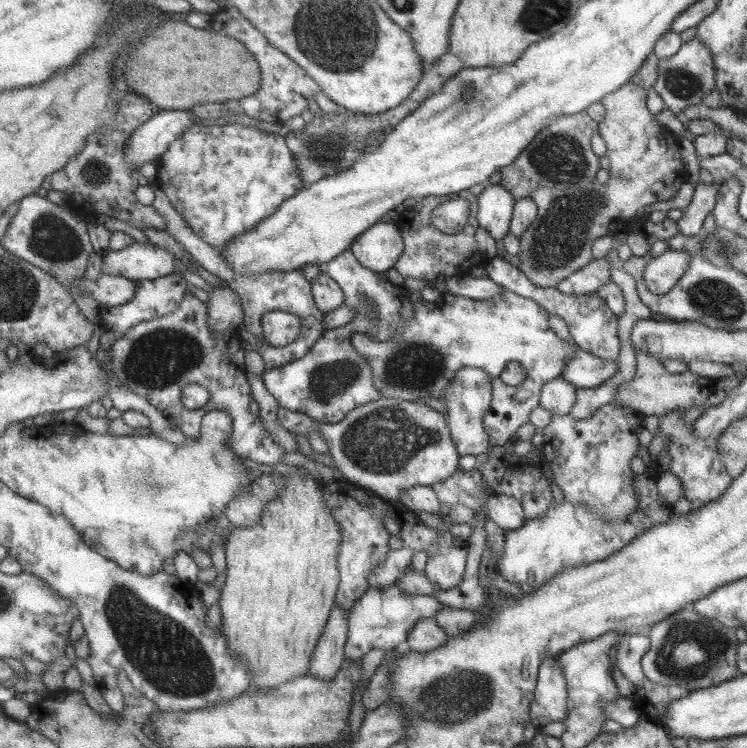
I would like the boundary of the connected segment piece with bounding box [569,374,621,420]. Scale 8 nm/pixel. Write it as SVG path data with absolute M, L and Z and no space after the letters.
M614 374L610 380L596 388L577 388L576 403L569 414L578 420L594 415L602 406L613 403L620 384L621 376Z

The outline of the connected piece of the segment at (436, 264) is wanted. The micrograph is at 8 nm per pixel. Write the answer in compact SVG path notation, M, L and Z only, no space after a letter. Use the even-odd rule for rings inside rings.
M464 190L452 195L426 196L425 198L417 199L417 201L416 206L408 208L410 210L406 212L406 216L410 220L410 228L408 228L410 232L404 232L404 244L408 244L408 248L404 247L399 264L396 266L396 269L404 279L414 278L420 281L444 282L451 277L468 277L471 269L486 265L486 254L481 251L478 242L474 239L476 229L480 226L477 219L479 208L477 196ZM461 197L467 200L471 209L468 220L468 237L466 237L463 230L453 235L442 232L431 221L431 213L438 206Z

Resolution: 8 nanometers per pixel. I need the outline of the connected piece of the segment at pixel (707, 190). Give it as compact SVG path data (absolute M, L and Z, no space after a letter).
M716 180L712 185L704 185L703 182L699 182L695 186L693 200L684 210L683 216L676 221L678 233L682 233L684 236L702 234L703 224L708 218L708 214L713 213L713 209L718 203L719 186L720 184Z

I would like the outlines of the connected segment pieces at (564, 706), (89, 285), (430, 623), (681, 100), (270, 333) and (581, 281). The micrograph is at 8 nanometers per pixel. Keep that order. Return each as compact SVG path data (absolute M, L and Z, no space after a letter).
M560 657L544 658L539 667L537 688L530 704L530 716L538 731L551 722L568 717L568 690L559 664Z
M102 273L98 280L84 278L82 289L100 301L100 305L117 307L128 304L138 294L138 281L124 276Z
M435 618L420 620L408 633L408 646L412 652L435 651L447 643L447 630L443 629Z
M698 37L683 42L680 50L674 56L659 59L657 75L658 78L656 78L653 87L662 103L666 103L672 112L680 115L686 106L702 103L702 98L706 97L717 86L717 73L715 72L712 52Z
M280 309L267 312L263 323L266 339L274 347L287 347L294 344L304 331L302 318L298 314Z
M606 258L593 259L587 266L580 268L571 276L558 283L557 289L569 295L593 293L600 286L611 281L611 266L613 263Z

